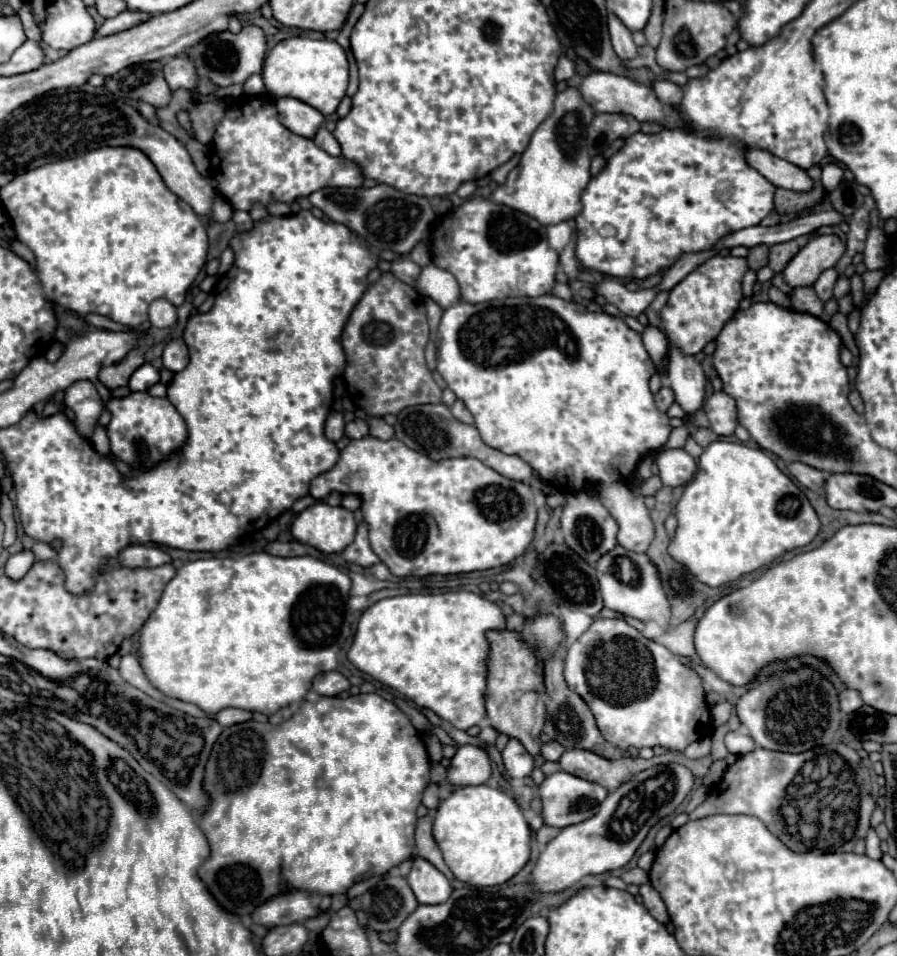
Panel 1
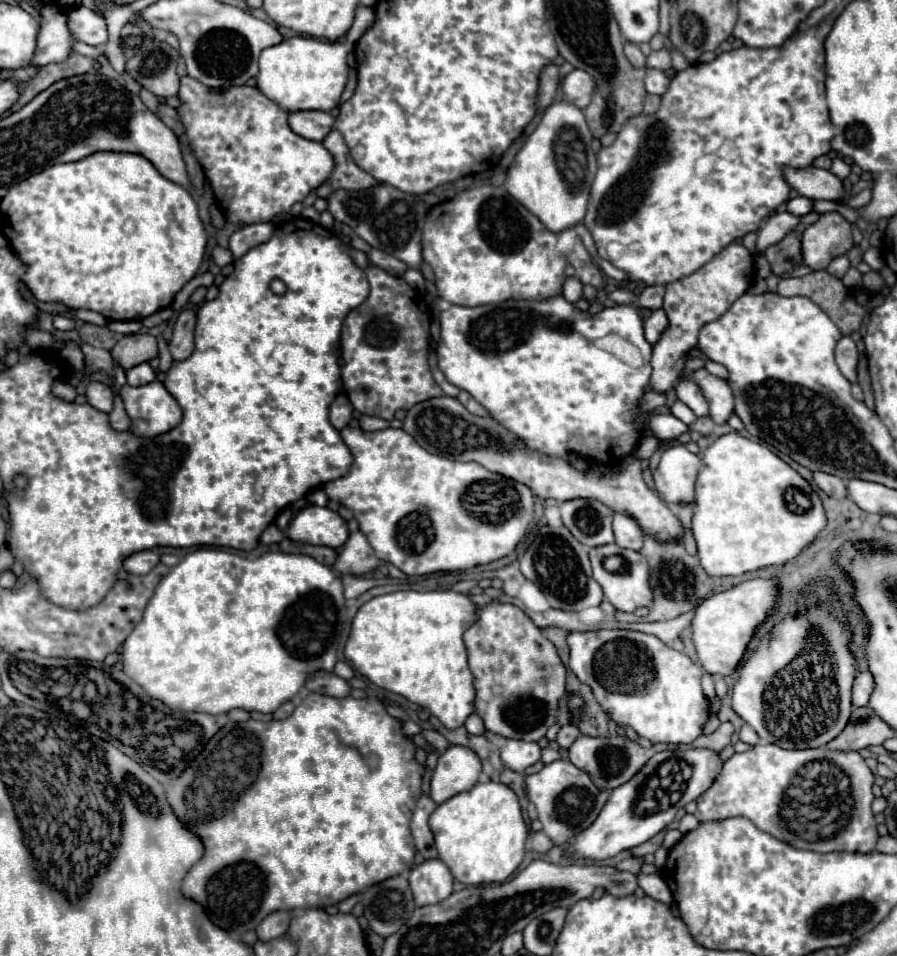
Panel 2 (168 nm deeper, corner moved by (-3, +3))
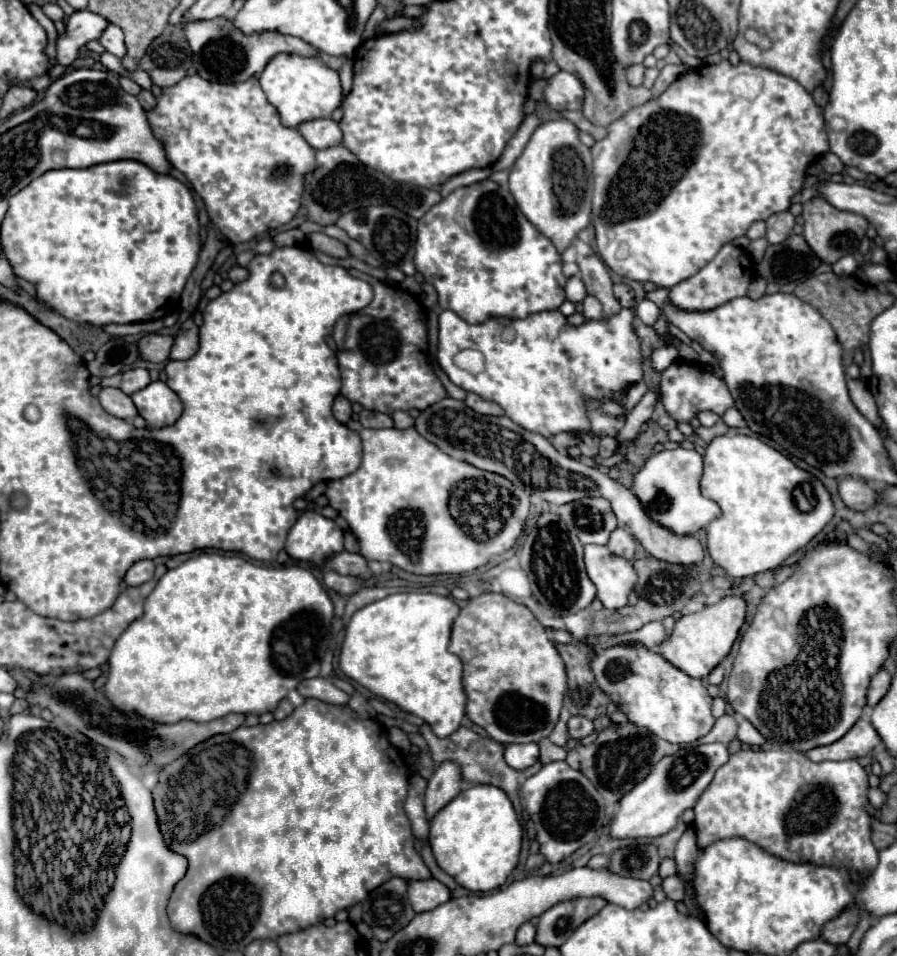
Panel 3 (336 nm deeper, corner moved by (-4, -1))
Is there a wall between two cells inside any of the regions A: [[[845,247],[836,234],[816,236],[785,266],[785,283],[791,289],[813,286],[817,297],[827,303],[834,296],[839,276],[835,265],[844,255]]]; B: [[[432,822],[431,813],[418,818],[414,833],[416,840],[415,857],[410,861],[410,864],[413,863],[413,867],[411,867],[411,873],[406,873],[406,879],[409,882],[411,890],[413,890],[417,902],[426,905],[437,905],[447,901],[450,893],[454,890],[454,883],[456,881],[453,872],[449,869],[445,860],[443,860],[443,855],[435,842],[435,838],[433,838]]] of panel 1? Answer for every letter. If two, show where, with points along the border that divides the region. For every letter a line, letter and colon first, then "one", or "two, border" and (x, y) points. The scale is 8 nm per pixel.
A: two, border (834, 268), (827, 268), (814, 281), (813, 285)
B: two, border (415, 856), (423, 857), (432, 863), (453, 883)

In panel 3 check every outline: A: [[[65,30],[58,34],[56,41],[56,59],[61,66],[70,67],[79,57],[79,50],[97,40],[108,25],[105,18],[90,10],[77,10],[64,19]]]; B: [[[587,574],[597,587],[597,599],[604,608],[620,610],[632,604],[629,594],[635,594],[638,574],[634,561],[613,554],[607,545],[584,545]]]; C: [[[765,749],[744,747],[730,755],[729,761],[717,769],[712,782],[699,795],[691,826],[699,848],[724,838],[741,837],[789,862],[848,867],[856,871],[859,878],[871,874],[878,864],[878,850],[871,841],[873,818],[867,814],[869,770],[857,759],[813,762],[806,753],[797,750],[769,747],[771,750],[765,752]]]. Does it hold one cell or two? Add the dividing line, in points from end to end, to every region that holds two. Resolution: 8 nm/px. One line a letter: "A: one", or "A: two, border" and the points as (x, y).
A: one
B: one
C: one

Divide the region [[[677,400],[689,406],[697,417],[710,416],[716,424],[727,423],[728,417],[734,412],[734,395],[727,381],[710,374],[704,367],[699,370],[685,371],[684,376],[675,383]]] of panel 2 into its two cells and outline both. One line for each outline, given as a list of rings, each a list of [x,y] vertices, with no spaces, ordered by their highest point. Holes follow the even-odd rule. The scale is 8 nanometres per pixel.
[[[704,367],[699,370],[685,371],[700,387],[709,404],[709,416],[716,424],[727,423],[728,417],[734,412],[734,395],[727,381],[710,374]]]
[[[682,376],[675,383],[675,392],[677,400],[681,400],[684,405],[689,406],[697,417],[709,415],[709,404],[704,398],[700,387],[695,384],[695,381],[690,376]]]

